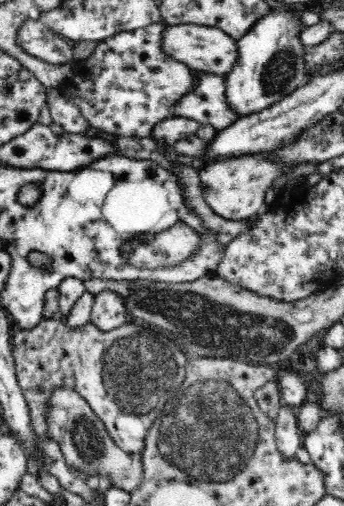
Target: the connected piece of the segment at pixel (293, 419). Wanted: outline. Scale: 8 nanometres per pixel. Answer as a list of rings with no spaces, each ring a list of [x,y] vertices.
[[[282,405],[274,417],[275,440],[277,448],[284,457],[294,458],[302,447],[303,429],[298,425],[296,408]]]

